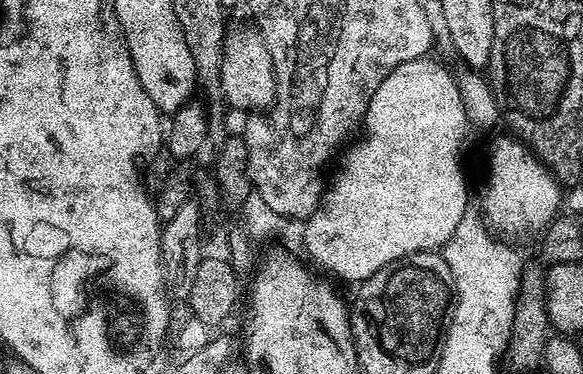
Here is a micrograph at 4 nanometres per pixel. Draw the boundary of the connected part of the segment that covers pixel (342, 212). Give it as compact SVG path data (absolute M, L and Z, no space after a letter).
M421 59L419 61L411 61L410 63L402 63L402 67L394 67L394 71L390 75L386 75L386 79L382 79L378 91L374 91L374 95L370 99L368 110L364 113L362 126L364 138L360 142L357 140L343 154L343 157L345 156L344 162L342 162L342 157L342 160L339 162L339 165L341 164L340 170L337 171L336 178L333 181L331 178L324 196L320 198L320 206L316 208L312 217L307 218L306 224L303 226L303 228L305 227L304 249L312 256L313 262L311 261L311 264L317 270L325 269L326 272L333 273L333 275L328 274L333 278L341 277L344 281L363 283L369 277L379 273L381 269L395 266L410 255L443 250L445 243L454 235L458 223L463 219L465 213L469 212L468 185L464 182L464 169L460 166L460 148L464 145L464 132L469 131L470 124L467 119L467 113L463 109L463 101L460 98L460 86L457 80L454 77L452 79L451 75L438 62L428 60Z

